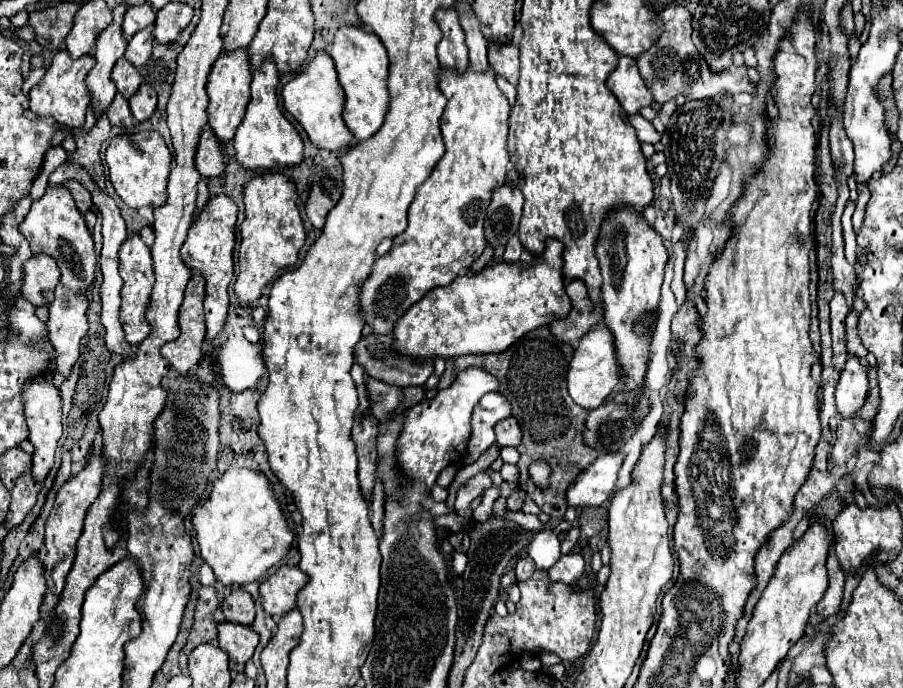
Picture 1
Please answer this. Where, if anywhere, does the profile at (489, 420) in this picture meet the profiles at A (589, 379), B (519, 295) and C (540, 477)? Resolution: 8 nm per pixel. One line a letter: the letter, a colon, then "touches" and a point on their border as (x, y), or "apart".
A: apart
B: apart
C: apart

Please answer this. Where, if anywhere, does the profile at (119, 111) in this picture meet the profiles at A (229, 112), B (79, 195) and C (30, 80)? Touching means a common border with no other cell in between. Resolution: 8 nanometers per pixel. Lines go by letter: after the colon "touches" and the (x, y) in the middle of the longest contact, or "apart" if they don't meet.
A: apart
B: apart
C: apart

